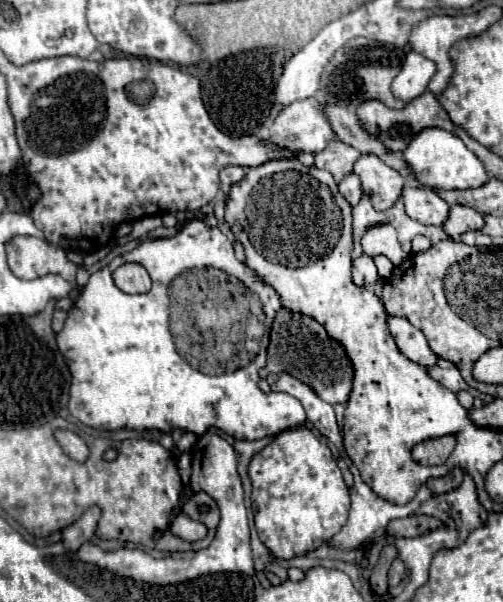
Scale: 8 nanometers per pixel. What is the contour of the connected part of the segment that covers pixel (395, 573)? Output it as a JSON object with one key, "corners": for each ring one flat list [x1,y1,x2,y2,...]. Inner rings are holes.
{"corners":[[395,558,389,570,389,586,397,586,403,580,403,576,405,576,405,564,399,558]]}

